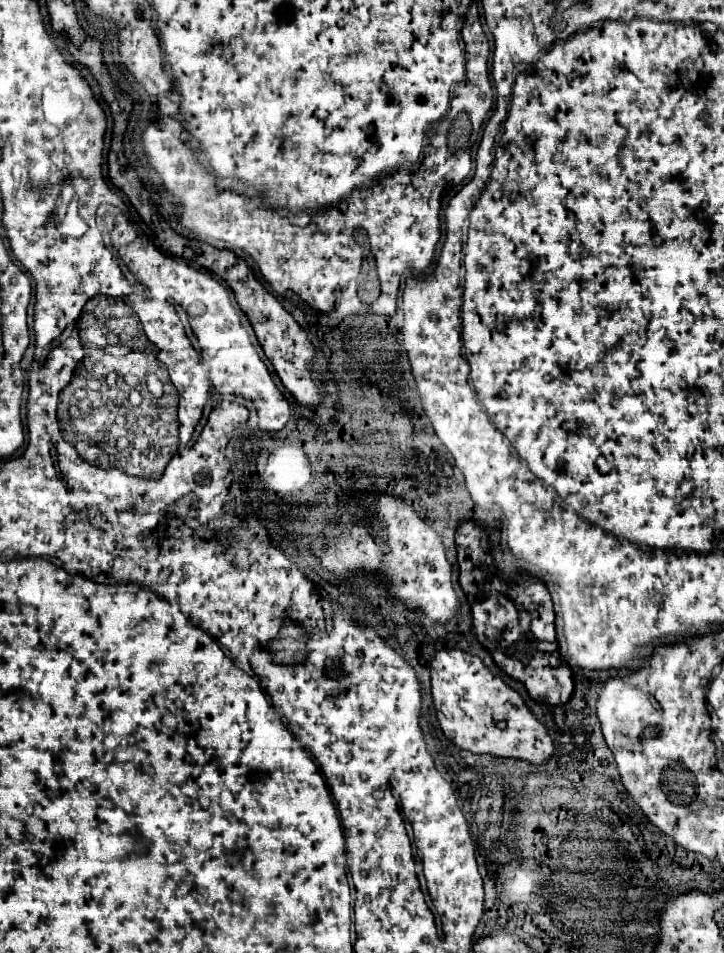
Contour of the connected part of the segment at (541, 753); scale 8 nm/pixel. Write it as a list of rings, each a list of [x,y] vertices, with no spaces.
[[[443,649],[431,661],[431,689],[433,689],[433,705],[437,711],[439,725],[455,745],[467,749],[471,753],[489,753],[497,757],[513,757],[525,759],[529,763],[541,765],[547,763],[555,753],[555,743],[549,737],[547,729],[533,717],[521,695],[503,683],[501,677],[493,675],[479,657],[461,651],[461,649]]]

